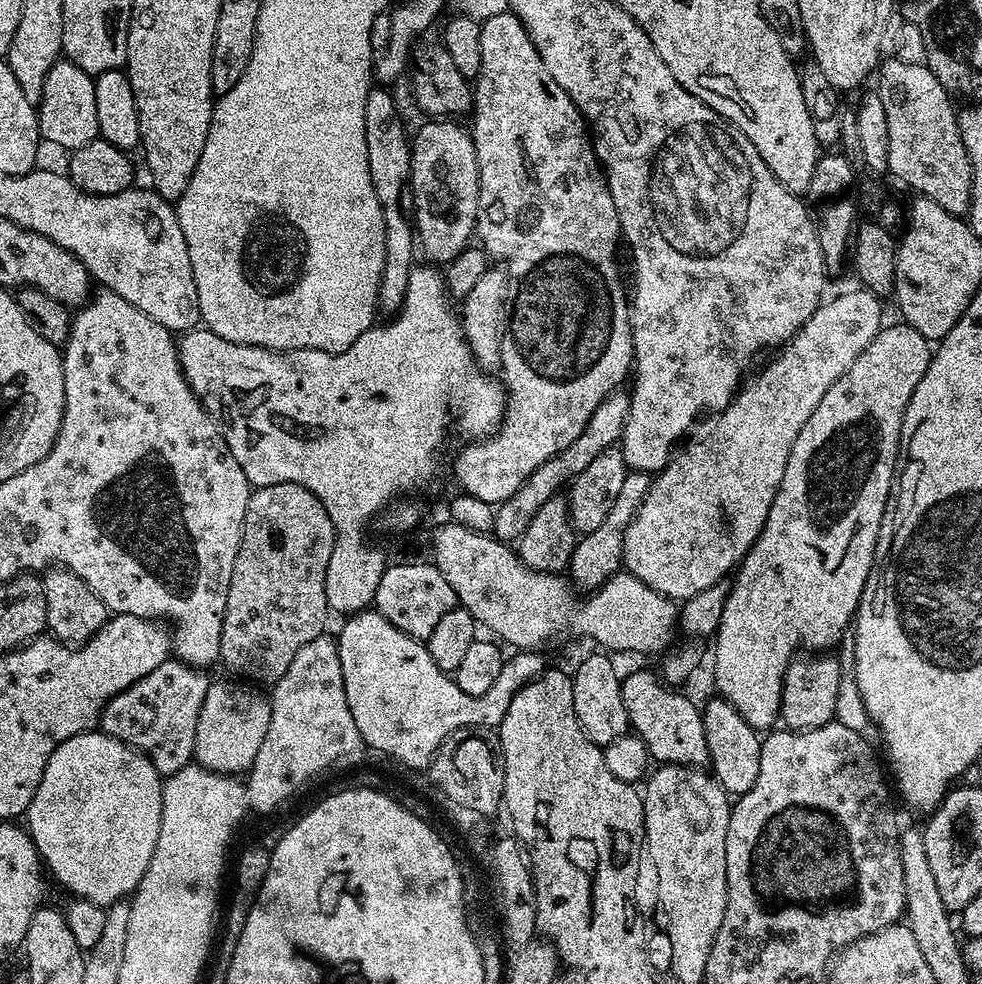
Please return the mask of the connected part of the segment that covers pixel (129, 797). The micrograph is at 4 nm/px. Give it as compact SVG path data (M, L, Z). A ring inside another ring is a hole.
M102 730L79 732L74 738L66 738L66 742L62 742L62 746L58 746L54 754L50 754L50 762L46 762L42 782L38 782L38 790L34 790L34 798L26 813L26 831L32 837L43 867L50 873L51 879L53 876L66 891L72 892L68 894L101 906L116 904L120 899L131 897L146 874L146 866L150 866L150 858L154 858L154 846L158 846L158 830L162 826L163 793L162 774L153 766L150 757L145 756L140 749L132 748L113 736L107 736Z

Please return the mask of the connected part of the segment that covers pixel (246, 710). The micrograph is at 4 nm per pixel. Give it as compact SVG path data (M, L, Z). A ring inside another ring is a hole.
M229 680L213 681L203 699L195 727L195 750L193 757L198 766L220 775L238 776L251 769L258 749L269 730L271 699L253 685Z

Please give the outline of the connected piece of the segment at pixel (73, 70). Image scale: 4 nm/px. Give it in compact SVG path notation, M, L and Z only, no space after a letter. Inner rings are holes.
M63 58L50 66L50 74L46 74L46 86L42 86L40 103L36 117L40 123L40 134L45 141L57 144L60 148L75 150L98 139L98 109L94 102L95 79L86 74L74 62Z

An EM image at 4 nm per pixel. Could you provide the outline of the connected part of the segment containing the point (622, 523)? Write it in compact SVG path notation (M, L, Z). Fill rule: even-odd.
M629 471L628 476L622 482L622 490L618 498L614 498L614 506L610 506L610 514L606 514L598 530L583 533L577 539L576 548L573 550L566 569L571 583L577 589L599 590L611 576L621 571L624 563L624 531L630 526L638 506L642 506L648 493L648 487L651 485L652 476L649 473Z

